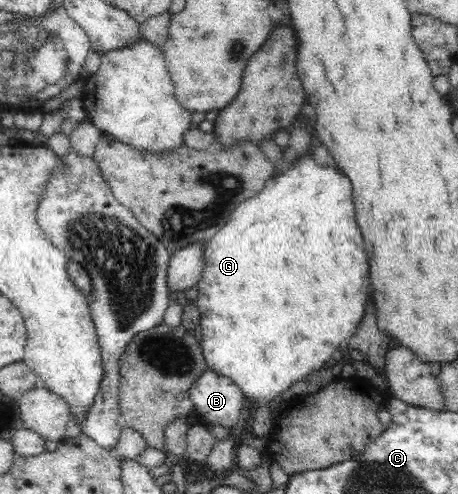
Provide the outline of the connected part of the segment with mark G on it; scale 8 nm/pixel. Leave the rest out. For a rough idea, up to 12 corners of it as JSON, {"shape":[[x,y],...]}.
{"shape":[[310,156],[232,213],[197,286],[216,375],[270,409],[352,340],[351,183]]}

